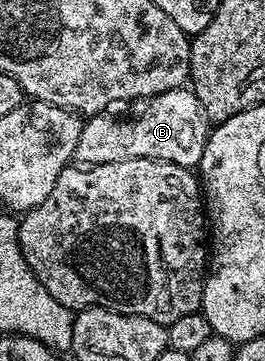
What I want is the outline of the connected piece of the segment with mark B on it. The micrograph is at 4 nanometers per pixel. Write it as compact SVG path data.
M176 87L145 99L143 106L145 108L130 119L112 119L109 113L88 116L81 125L76 162L92 165L124 159L162 159L180 167L196 168L209 140L211 124L195 93Z

